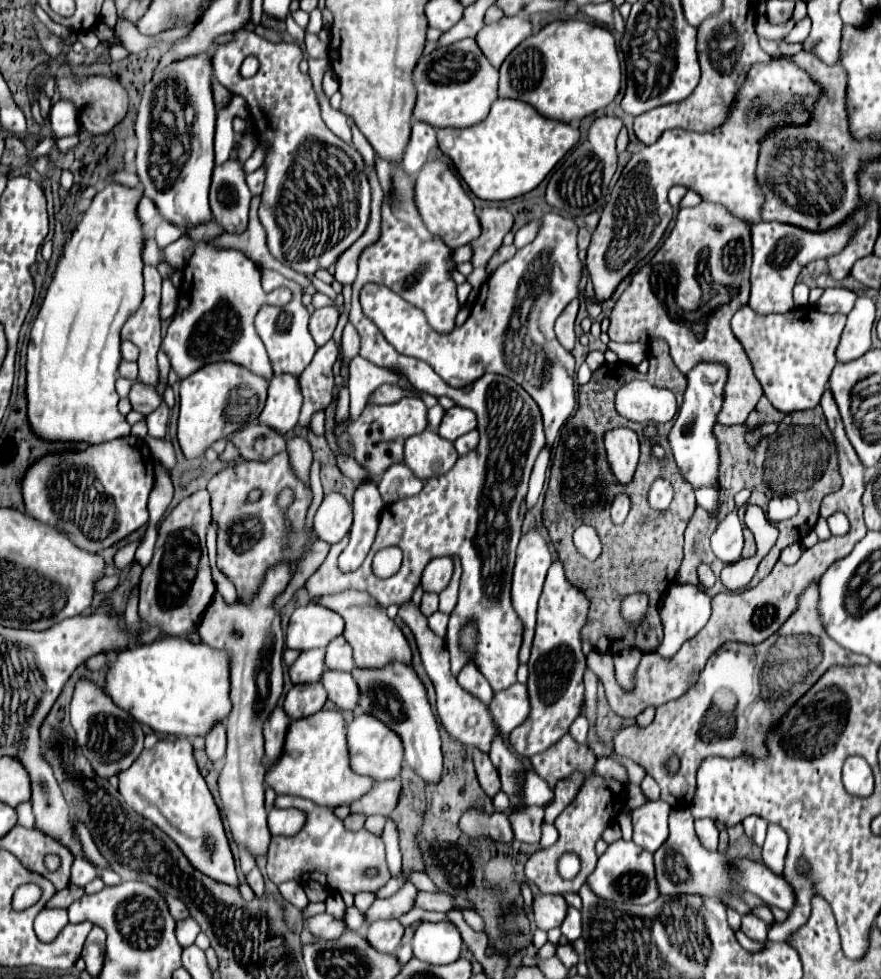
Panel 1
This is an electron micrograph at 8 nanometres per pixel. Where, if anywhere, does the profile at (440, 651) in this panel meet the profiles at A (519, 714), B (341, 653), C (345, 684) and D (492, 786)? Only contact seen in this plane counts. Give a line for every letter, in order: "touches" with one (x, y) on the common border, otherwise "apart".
A: touches (492, 719)
B: apart
C: apart
D: touches (479, 750)

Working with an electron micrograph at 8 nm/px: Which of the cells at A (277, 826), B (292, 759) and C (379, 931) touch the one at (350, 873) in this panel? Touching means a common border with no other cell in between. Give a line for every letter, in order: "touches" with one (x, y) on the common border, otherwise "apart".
A: touches (302, 825)
B: touches (307, 799)
C: apart

